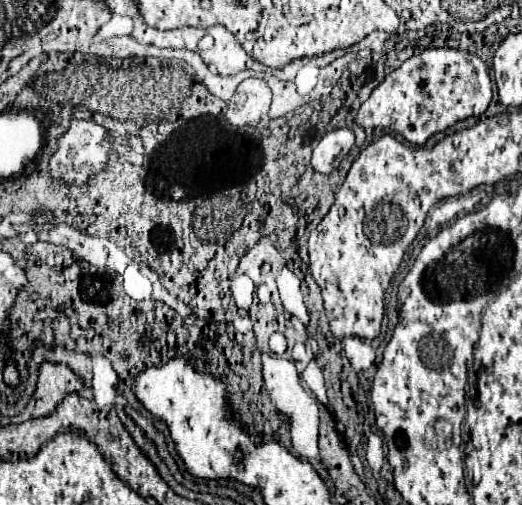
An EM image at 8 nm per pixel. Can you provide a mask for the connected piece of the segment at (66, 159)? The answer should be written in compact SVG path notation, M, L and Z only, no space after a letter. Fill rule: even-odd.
M72 120L70 130L60 138L58 152L50 158L52 178L64 180L68 184L82 184L92 174L104 170L104 162L110 156L110 136L104 126L90 120Z

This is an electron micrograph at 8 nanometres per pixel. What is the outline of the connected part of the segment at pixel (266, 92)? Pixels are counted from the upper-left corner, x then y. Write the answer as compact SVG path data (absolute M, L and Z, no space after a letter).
M262 78L244 80L228 102L228 122L234 126L256 126L270 110L272 90Z

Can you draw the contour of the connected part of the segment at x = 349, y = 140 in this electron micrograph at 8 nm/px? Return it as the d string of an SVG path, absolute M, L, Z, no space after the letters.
M338 128L328 132L312 154L312 166L320 174L330 174L336 166L336 162L348 156L350 148L354 146L354 132L350 128Z

